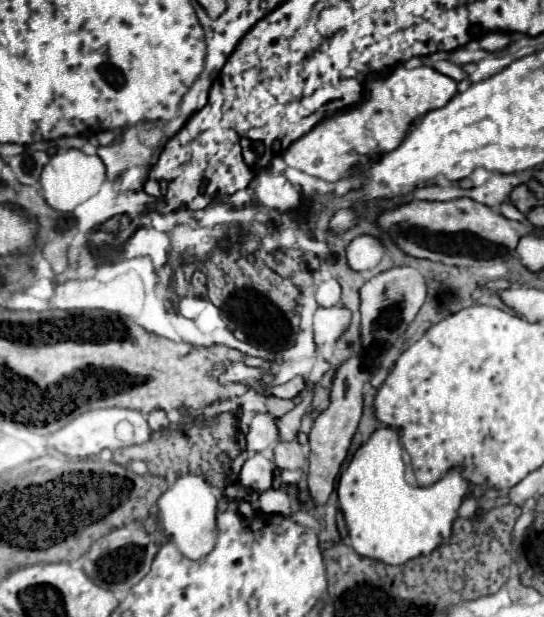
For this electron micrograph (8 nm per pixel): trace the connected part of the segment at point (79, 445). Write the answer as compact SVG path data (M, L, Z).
M105 408L105 410L89 410L81 416L77 416L73 422L63 426L57 434L53 434L51 446L55 446L59 452L67 456L77 456L77 458L87 458L87 456L97 456L103 448L119 450L125 446L133 444L143 444L151 436L147 418L137 412L137 410L127 410L127 408Z

